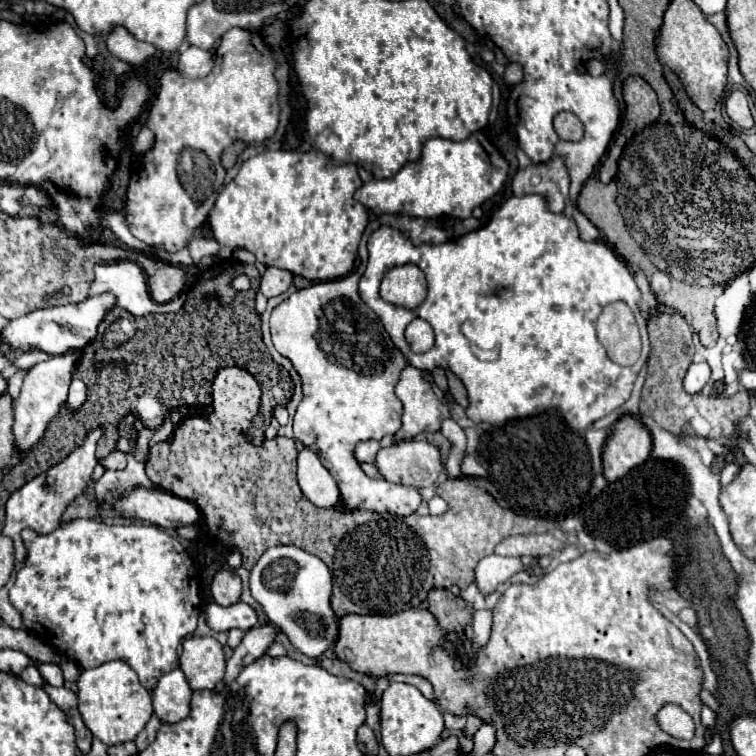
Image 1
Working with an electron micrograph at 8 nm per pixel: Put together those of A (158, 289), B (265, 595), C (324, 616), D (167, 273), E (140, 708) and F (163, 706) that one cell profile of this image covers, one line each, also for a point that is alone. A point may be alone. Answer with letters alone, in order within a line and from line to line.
A D
B C
E
F

